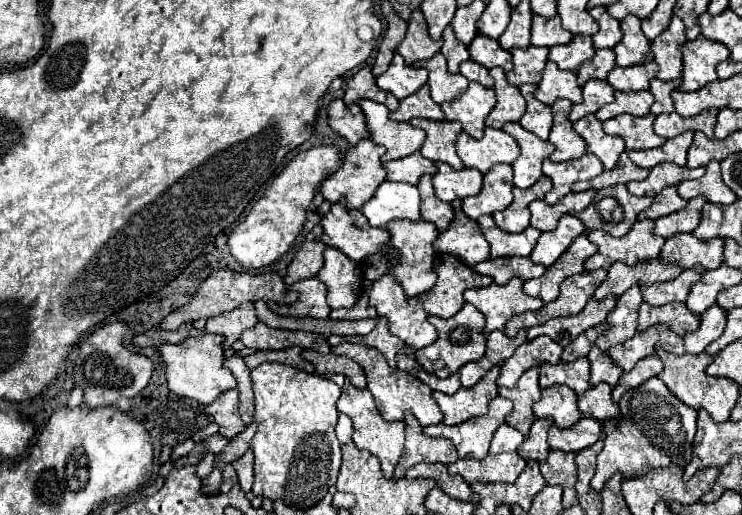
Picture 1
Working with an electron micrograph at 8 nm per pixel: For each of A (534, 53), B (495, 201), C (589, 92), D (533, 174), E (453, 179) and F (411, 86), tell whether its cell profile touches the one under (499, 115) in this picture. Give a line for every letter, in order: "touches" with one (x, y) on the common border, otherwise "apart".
A: touches (509, 81)
B: apart
C: apart
D: touches (509, 122)
E: apart
F: apart

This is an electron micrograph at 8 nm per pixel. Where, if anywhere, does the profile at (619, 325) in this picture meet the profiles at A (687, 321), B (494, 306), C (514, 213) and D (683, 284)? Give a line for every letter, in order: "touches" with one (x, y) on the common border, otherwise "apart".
A: touches (637, 315)
B: apart
C: apart
D: touches (641, 292)

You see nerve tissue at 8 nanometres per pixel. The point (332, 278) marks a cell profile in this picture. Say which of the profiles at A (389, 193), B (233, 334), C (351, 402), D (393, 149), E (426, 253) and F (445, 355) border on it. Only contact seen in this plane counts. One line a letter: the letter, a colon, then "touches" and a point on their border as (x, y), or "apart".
A: apart
B: apart
C: apart
D: apart
E: touches (361, 270)
F: apart

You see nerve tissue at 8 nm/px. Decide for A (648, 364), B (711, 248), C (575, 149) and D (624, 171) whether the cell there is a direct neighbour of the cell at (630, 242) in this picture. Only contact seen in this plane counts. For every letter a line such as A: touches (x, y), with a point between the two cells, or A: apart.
A: apart
B: touches (662, 247)
C: apart
D: apart

